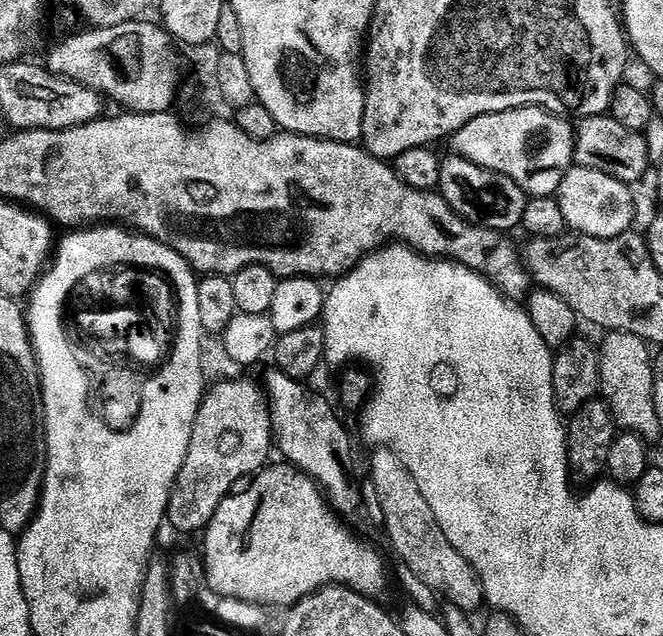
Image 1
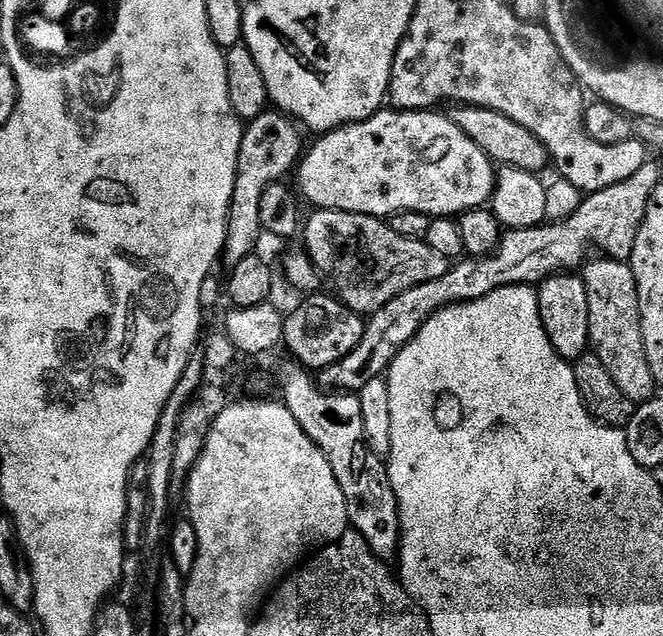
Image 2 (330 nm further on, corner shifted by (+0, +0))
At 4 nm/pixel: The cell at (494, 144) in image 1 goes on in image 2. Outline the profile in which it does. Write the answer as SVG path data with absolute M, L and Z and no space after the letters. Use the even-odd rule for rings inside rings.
M381 110L369 120L359 120L357 124L345 124L343 128L323 133L317 139L320 141L309 152L307 149L303 153L295 169L295 191L305 201L308 199L316 210L377 218L387 218L395 212L421 212L429 218L456 218L471 208L485 207L496 189L498 172L494 162L473 140L462 134L451 115L439 116L438 113L436 110Z

